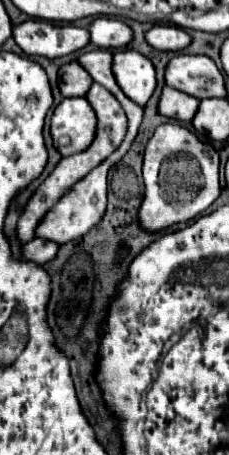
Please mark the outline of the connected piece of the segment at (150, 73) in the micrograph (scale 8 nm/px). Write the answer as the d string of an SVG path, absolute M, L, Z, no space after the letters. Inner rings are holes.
M119 51L115 53L113 69L123 93L145 107L157 87L157 71L153 63L137 51Z

